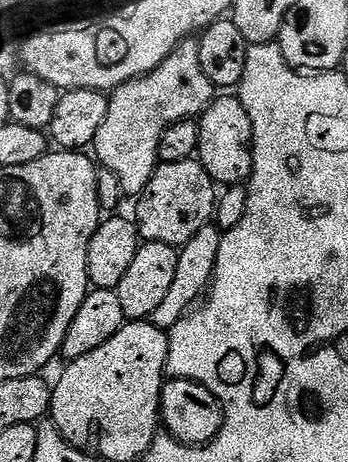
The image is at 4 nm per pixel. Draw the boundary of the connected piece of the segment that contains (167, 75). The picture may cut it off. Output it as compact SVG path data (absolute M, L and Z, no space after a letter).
M198 39L182 40L171 51L169 58L161 62L161 66L125 82L110 93L105 122L101 122L101 130L97 130L93 145L94 159L117 174L124 197L138 198L145 186L149 186L149 178L153 178L160 165L161 134L165 134L173 122L202 116L216 95L215 84L209 82L209 78L205 78L205 70L201 70Z

